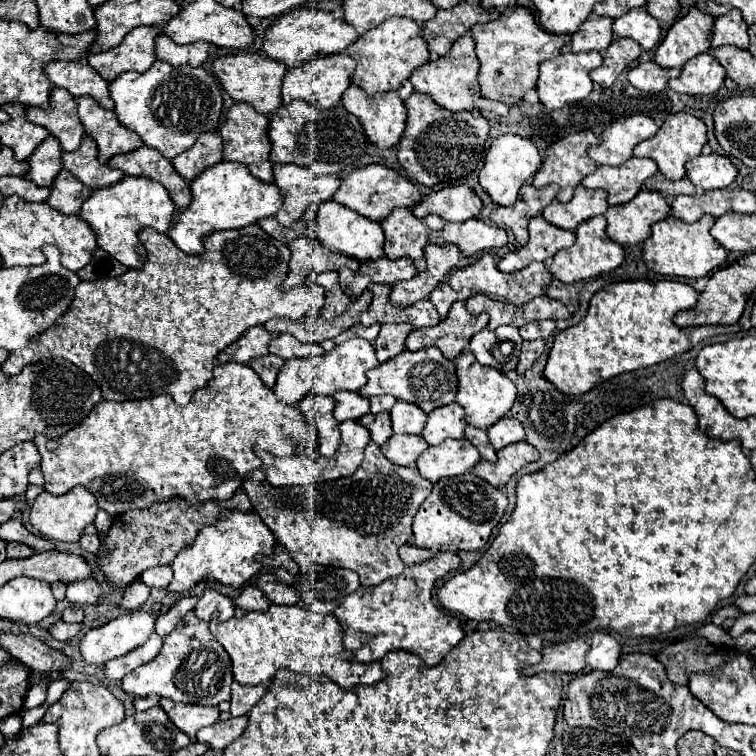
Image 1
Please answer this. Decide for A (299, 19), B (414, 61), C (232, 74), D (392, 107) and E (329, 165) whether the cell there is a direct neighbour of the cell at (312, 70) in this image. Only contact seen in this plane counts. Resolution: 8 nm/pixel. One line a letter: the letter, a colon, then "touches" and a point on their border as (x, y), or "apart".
A: touches (316, 57)
B: touches (355, 64)
C: touches (281, 87)
D: touches (344, 91)
E: touches (311, 104)

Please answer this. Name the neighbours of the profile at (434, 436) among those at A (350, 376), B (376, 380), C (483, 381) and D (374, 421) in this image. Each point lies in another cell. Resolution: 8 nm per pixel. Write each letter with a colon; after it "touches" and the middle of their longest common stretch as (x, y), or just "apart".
A: apart
B: touches (441, 406)
C: touches (463, 410)
D: apart

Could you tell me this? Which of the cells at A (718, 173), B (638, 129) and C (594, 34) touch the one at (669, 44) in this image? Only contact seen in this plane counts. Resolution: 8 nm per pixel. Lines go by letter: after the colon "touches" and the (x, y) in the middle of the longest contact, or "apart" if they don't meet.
A: apart
B: apart
C: apart

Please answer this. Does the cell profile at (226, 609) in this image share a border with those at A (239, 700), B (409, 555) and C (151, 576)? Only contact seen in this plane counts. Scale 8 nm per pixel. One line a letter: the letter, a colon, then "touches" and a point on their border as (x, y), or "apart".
A: apart
B: apart
C: apart

